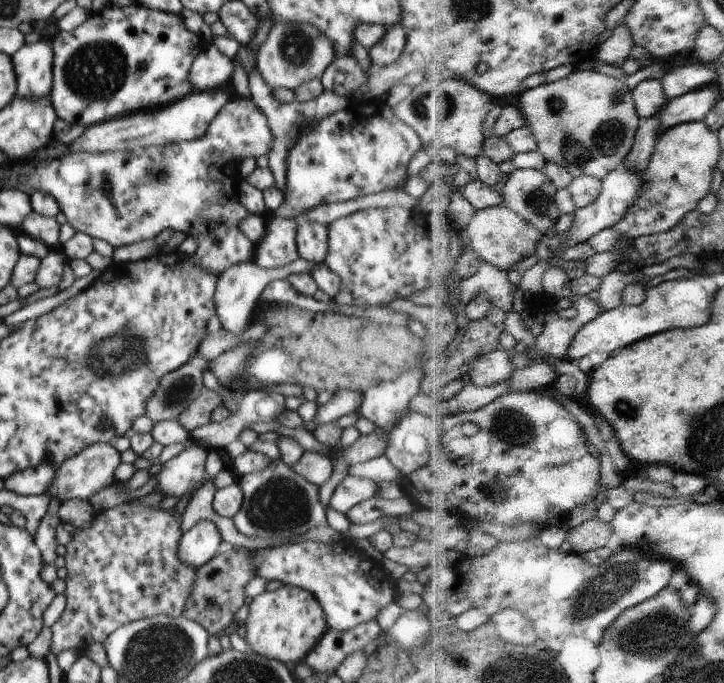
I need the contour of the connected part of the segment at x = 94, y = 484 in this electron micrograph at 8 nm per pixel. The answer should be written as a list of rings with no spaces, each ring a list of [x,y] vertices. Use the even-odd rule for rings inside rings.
[[[102,442],[87,446],[82,452],[69,458],[55,470],[53,481],[49,484],[46,494],[50,498],[58,498],[61,504],[72,499],[88,501],[102,488],[115,484],[114,471],[120,463],[122,463],[120,453],[113,444]]]

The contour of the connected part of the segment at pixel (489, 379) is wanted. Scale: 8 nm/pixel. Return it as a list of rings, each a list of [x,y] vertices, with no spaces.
[[[498,349],[496,352],[484,355],[474,363],[467,381],[479,387],[493,387],[510,382],[517,369],[510,360],[510,350]]]

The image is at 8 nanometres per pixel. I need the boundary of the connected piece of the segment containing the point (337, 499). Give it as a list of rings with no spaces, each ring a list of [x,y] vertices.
[[[346,475],[335,488],[329,506],[346,514],[352,507],[361,506],[365,500],[376,497],[376,483],[367,478]]]

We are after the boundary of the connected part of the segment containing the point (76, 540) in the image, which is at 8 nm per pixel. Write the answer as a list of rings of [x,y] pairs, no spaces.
[[[124,503],[123,505],[115,506],[113,509],[108,509],[108,512],[96,514],[96,524],[90,525],[86,529],[77,528],[75,530],[75,535],[65,546],[67,550],[66,555],[64,556],[66,559],[66,566],[63,571],[67,574],[67,577],[65,578],[66,589],[64,592],[67,605],[60,618],[51,626],[53,632],[51,651],[55,655],[60,654],[62,650],[72,650],[72,648],[76,648],[82,653],[88,646],[95,642],[103,643],[106,638],[110,636],[110,633],[115,631],[117,628],[140,619],[156,617],[157,615],[179,617],[183,614],[183,610],[186,606],[186,601],[190,596],[190,591],[193,588],[195,574],[198,569],[183,565],[181,563],[181,559],[177,557],[178,543],[182,538],[183,533],[180,530],[181,519],[177,519],[172,516],[173,509],[174,508],[171,508],[171,510],[165,510],[165,512],[163,512],[162,510],[158,510],[157,507],[140,506],[140,504],[128,505],[127,503]]]

